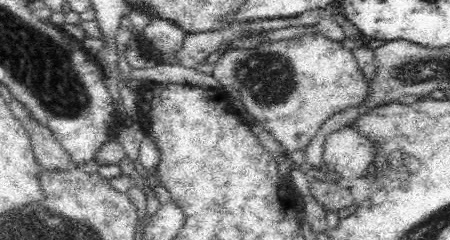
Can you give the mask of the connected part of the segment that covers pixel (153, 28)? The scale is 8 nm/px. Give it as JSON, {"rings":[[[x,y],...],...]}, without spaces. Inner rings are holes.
{"rings":[[[160,17],[153,18],[136,37],[136,47],[142,54],[157,63],[174,65],[178,63],[177,53],[184,43],[187,31],[178,24]]]}

